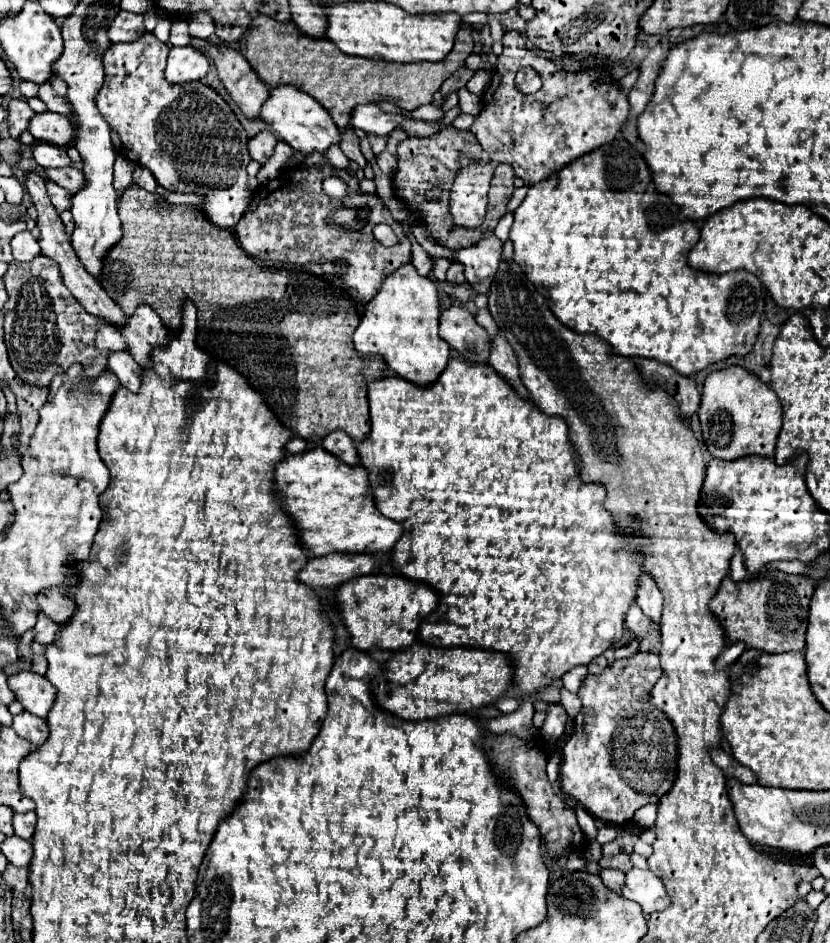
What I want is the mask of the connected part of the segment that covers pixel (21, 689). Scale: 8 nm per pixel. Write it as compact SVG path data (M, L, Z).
M17 672L9 676L7 682L27 712L41 718L47 716L57 690L45 676L39 676L35 672Z

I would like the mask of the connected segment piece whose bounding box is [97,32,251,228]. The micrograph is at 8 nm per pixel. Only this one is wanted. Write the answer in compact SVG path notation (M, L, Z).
M147 32L131 44L111 44L103 56L105 84L97 94L97 108L111 126L113 148L119 156L149 168L157 184L167 190L207 196L207 202L201 206L205 216L221 228L235 228L251 200L251 192L245 186L245 168L251 160L247 152L247 134L231 106L211 86L195 82L195 92L187 92L187 84L167 84L163 76L167 54L169 48L157 40L155 34Z

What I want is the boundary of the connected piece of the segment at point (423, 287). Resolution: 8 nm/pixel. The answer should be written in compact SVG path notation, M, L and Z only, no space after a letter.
M411 262L399 266L385 276L371 304L365 304L363 318L353 334L355 350L361 356L381 354L387 366L409 382L419 386L435 382L449 360L449 344L439 336L439 302L435 280L421 276Z

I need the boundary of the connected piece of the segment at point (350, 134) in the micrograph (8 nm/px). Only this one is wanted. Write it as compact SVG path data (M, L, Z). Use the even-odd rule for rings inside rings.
M347 126L347 128L341 130L339 134L341 134L341 150L343 150L343 154L345 154L349 160L353 160L357 166L365 168L367 160L363 158L361 150L359 150L359 138L357 138L353 126Z

